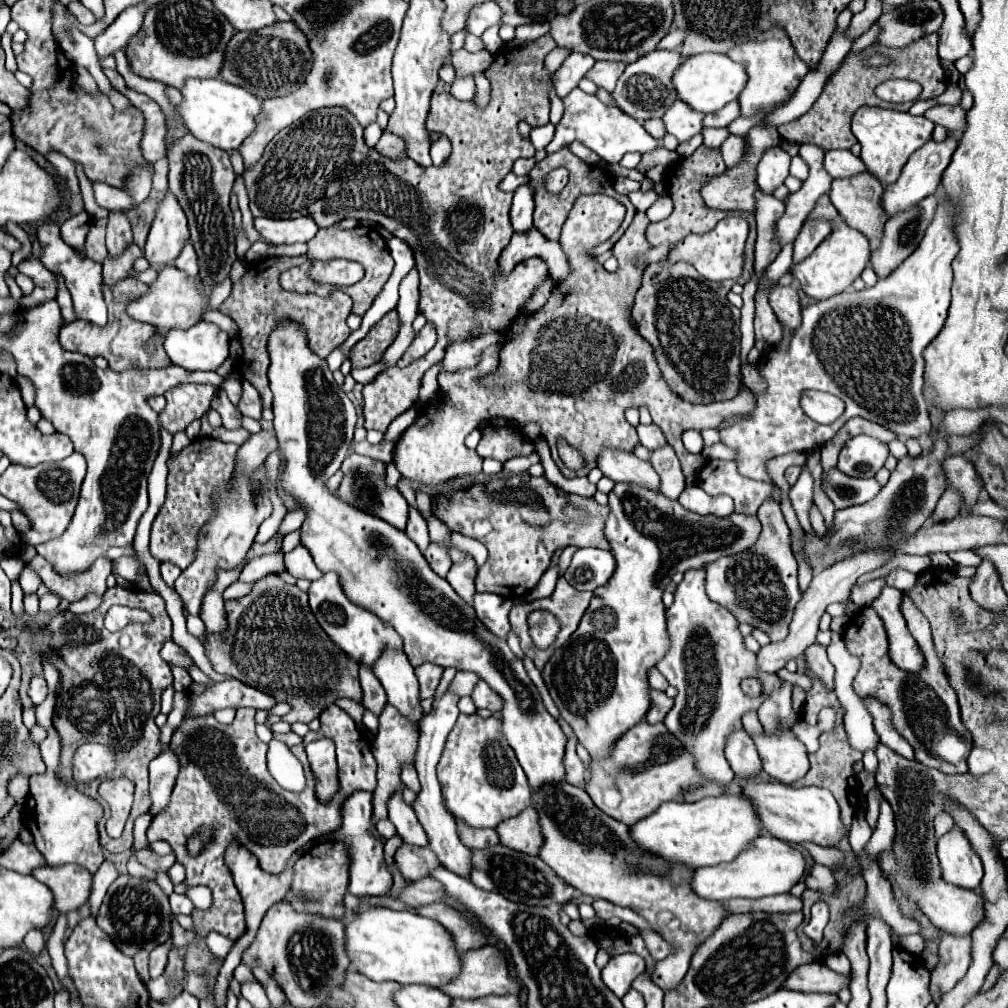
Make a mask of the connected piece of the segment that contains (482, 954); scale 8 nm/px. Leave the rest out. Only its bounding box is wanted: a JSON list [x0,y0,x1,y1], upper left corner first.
[442,946,520,1000]

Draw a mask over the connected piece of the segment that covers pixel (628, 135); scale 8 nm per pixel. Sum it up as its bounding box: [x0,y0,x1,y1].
[546,88,660,164]

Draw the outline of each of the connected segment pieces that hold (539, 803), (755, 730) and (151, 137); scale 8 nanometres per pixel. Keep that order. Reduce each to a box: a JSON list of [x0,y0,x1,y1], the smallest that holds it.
[[532,780,728,992],[742,710,762,734],[110,80,166,162]]

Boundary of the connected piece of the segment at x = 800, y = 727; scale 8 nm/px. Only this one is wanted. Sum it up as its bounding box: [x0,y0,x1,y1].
[792,720,820,752]

